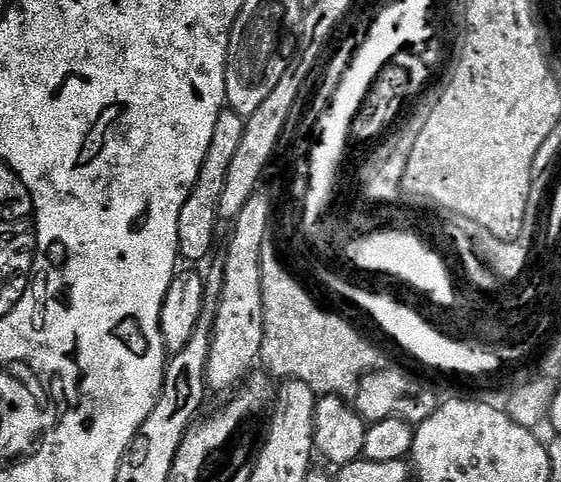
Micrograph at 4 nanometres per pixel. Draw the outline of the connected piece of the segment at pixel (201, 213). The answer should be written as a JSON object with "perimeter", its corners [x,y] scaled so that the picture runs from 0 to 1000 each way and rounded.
{"perimeter":[[[401,222],[389,237],[389,261],[381,261],[381,286],[374,286],[374,311],[367,311],[367,336],[360,336],[353,378],[342,388],[317,452],[317,510],[326,537],[364,539],[378,523],[378,479],[389,467],[396,394],[410,336],[417,336],[417,320],[431,297],[435,251],[437,243],[424,239],[415,224]]]}

